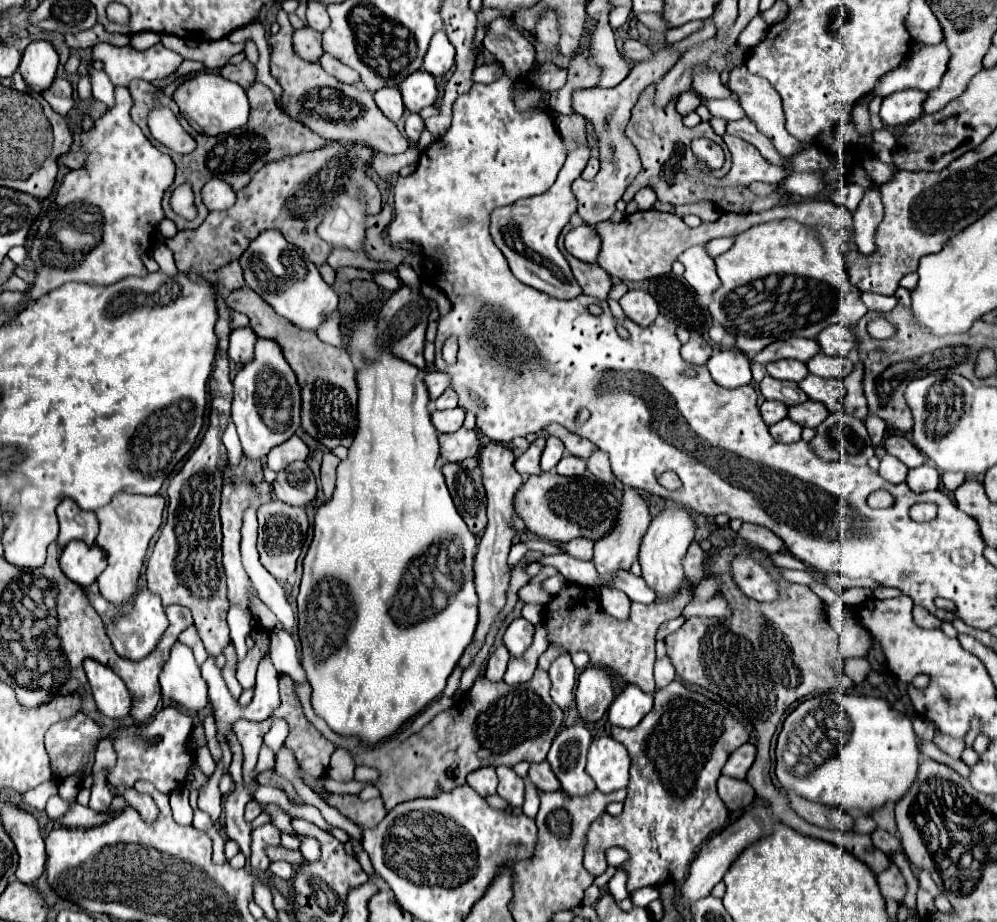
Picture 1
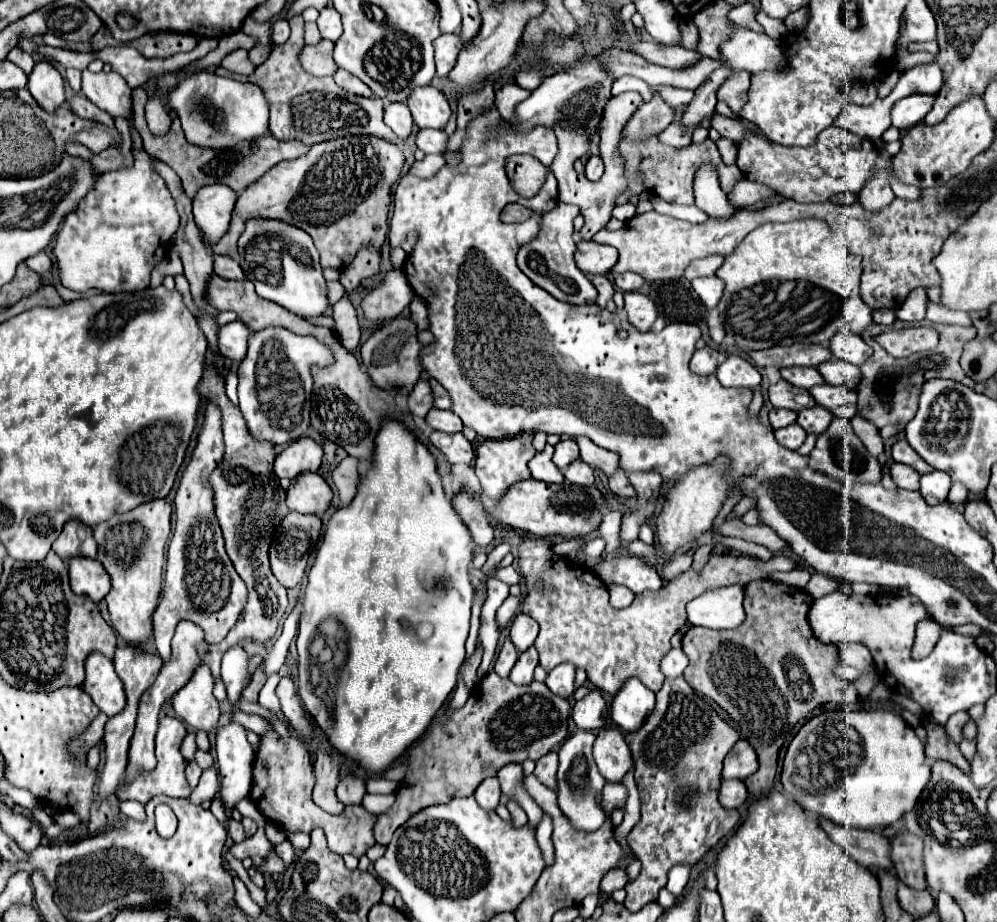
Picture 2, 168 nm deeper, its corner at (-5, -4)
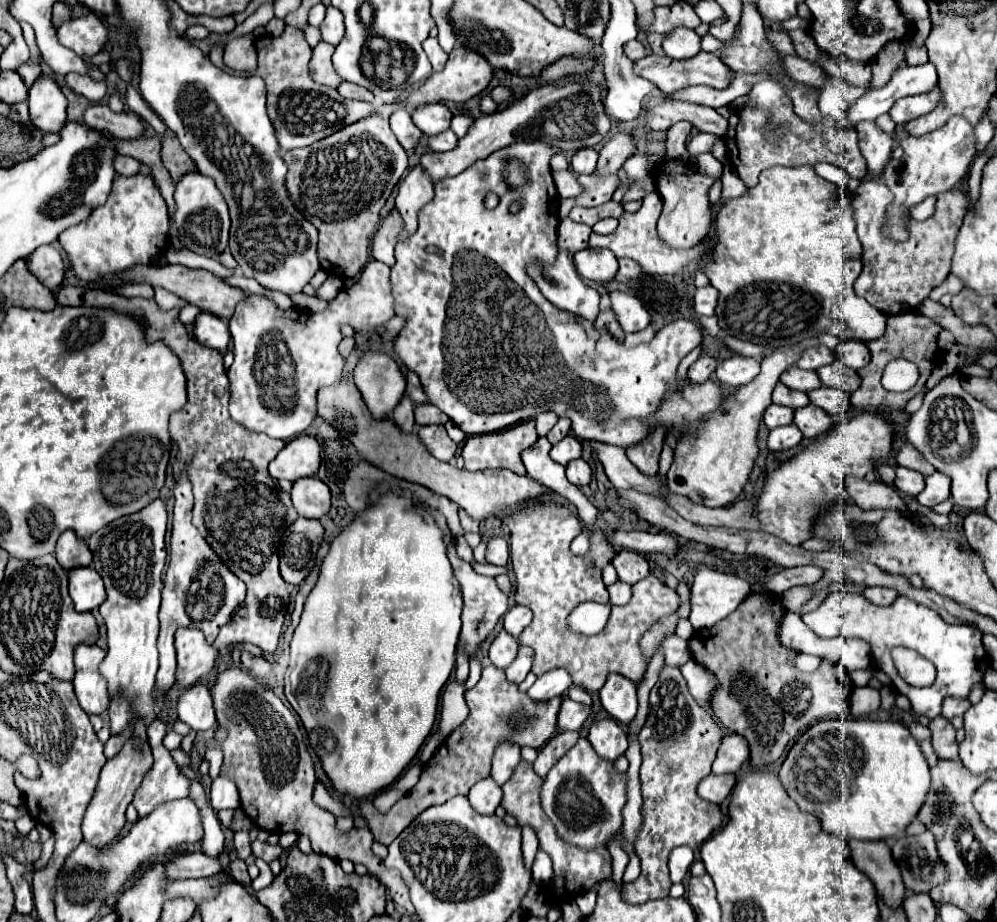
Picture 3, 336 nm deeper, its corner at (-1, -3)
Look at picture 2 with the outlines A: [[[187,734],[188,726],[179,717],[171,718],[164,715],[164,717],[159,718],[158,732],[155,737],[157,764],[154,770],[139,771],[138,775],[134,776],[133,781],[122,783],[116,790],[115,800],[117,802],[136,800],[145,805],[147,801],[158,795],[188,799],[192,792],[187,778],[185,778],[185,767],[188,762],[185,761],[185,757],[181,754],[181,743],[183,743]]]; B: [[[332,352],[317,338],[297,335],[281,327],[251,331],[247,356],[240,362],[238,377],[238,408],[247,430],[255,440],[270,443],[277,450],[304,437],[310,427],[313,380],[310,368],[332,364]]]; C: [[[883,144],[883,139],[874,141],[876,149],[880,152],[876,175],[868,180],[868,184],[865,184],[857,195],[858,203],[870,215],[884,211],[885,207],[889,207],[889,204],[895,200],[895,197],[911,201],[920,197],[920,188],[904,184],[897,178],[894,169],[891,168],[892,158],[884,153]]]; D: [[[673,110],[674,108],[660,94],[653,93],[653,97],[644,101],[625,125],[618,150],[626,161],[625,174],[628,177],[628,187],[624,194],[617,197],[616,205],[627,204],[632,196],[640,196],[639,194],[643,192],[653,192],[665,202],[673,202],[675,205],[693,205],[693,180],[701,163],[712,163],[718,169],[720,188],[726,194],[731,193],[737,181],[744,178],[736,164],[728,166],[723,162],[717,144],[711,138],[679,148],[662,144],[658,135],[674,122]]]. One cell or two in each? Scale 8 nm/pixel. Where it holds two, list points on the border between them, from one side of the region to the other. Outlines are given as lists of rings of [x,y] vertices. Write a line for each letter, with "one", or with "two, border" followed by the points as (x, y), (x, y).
A: one
B: one
C: two, border (890, 167), (889, 186), (895, 196)
D: two, border (658, 134), (655, 133), (641, 138), (631, 136), (623, 138)

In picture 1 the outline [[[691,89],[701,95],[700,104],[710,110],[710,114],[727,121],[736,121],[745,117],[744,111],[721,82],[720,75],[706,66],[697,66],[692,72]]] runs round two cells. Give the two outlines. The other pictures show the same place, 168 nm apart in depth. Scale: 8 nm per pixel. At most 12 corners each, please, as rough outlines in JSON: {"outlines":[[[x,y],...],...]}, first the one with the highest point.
{"outlines":[[[695,67],[691,89],[704,98],[734,98],[720,75]],[[704,98],[710,114],[727,121],[745,117],[735,98]]]}

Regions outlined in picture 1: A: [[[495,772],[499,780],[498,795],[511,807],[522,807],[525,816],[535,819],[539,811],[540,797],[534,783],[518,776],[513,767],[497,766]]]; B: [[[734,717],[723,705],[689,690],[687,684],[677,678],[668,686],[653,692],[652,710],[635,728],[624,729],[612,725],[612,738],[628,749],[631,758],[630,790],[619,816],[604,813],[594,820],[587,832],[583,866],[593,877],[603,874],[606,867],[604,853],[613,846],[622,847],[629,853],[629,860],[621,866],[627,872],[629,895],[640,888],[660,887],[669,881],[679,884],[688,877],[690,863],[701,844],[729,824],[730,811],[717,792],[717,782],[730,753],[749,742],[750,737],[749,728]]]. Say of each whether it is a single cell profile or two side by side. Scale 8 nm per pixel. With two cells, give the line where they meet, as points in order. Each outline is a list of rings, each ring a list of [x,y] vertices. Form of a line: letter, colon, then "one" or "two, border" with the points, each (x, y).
A: two, border (526, 780), (524, 782), (522, 806)
B: one

